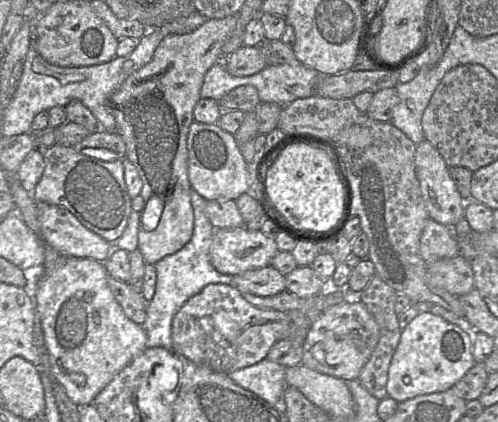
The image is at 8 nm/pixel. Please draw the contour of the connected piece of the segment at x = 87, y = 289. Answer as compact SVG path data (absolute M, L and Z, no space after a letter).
M46 246L42 268L34 300L51 374L75 404L91 405L112 379L147 348L146 332L125 315L116 301L102 262L64 256Z

